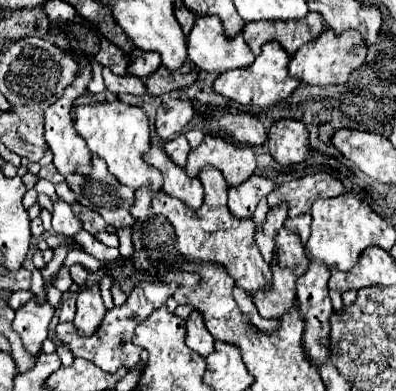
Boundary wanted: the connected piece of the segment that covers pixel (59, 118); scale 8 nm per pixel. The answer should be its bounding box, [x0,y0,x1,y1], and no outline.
[45,65,93,177]

